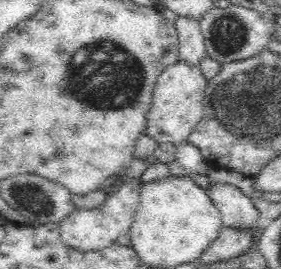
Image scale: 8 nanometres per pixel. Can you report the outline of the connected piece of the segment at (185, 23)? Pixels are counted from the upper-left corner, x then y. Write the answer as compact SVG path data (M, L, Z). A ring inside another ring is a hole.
M178 16L174 23L179 37L179 57L192 66L199 65L207 56L199 21L189 16Z

